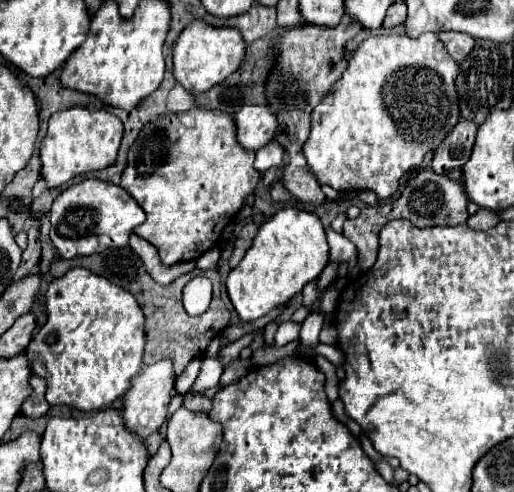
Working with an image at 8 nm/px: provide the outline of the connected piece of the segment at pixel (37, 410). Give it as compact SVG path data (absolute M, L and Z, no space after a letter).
M31 375L31 387L33 387L33 393L31 393L31 397L27 397L27 401L23 401L21 413L27 417L41 417L49 411L49 403L45 401L47 383L41 377Z

